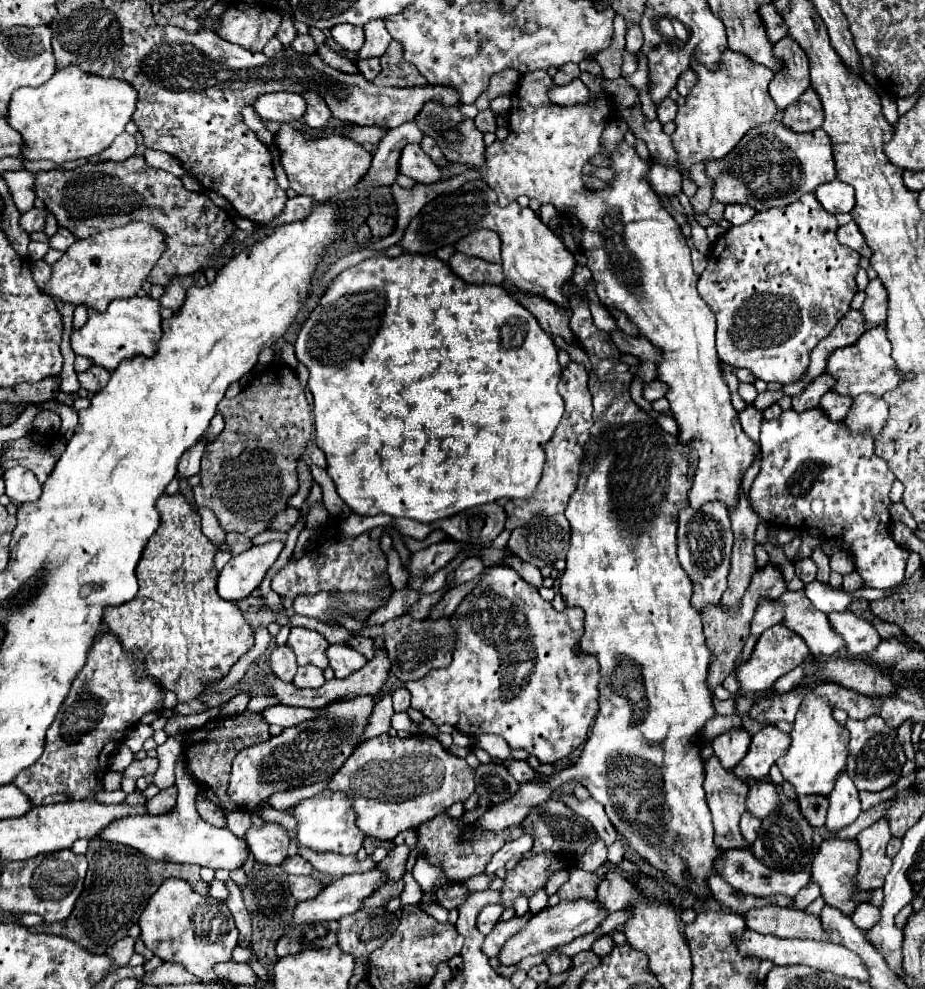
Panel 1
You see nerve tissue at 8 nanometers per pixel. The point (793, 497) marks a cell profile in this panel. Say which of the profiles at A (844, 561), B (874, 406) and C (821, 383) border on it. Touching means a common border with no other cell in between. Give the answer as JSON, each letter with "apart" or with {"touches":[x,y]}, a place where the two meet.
{"A":{"touches":[851,555]},"B":{"touches":[857,432]},"C":{"touches":[804,410]}}

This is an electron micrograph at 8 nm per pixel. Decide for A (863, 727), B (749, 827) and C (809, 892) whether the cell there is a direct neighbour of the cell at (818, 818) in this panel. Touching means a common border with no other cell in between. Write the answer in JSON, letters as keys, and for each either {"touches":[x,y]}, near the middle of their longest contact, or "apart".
{"A":"apart","B":"apart","C":"apart"}

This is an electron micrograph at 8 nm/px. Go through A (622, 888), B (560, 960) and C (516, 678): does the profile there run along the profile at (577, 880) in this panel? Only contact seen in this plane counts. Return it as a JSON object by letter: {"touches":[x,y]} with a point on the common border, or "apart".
{"A":{"touches":[596,888]},"B":"apart","C":"apart"}

